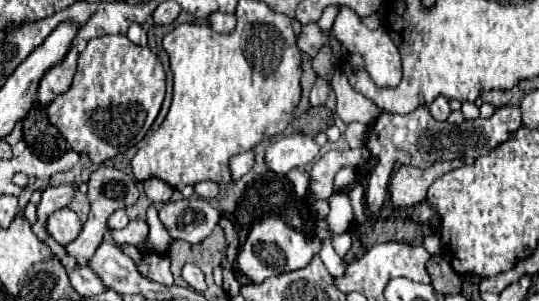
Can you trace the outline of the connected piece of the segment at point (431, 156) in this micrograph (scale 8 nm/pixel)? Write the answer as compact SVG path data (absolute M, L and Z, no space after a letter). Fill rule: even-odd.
M518 105L498 107L492 117L488 117L488 119L478 117L474 121L464 121L462 125L452 125L448 121L442 121L442 123L436 121L430 115L428 107L418 107L408 115L382 113L370 127L368 139L366 139L366 149L377 161L376 169L372 171L372 175L368 179L368 189L366 189L368 209L372 213L376 213L382 207L382 201L386 197L386 189L388 189L392 175L392 167L394 167L392 161L426 169L426 167L434 165L436 161L460 159L460 157L476 159L480 155L486 155L500 143L504 143L510 137L510 133L514 133L520 125L522 125L522 121L520 121Z

